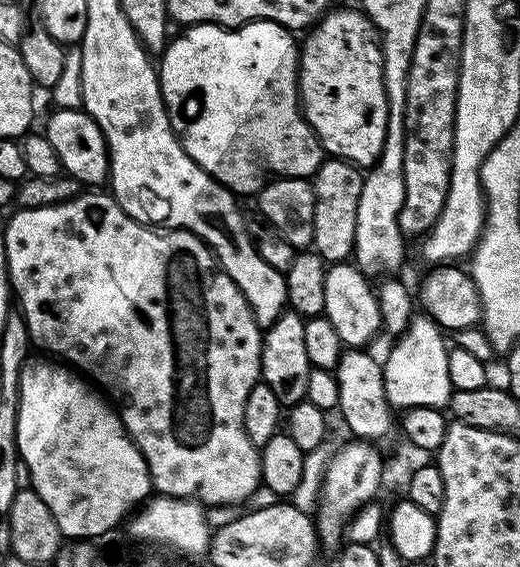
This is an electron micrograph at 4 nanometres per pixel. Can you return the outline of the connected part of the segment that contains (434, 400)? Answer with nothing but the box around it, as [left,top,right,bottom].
[382,317,452,408]

